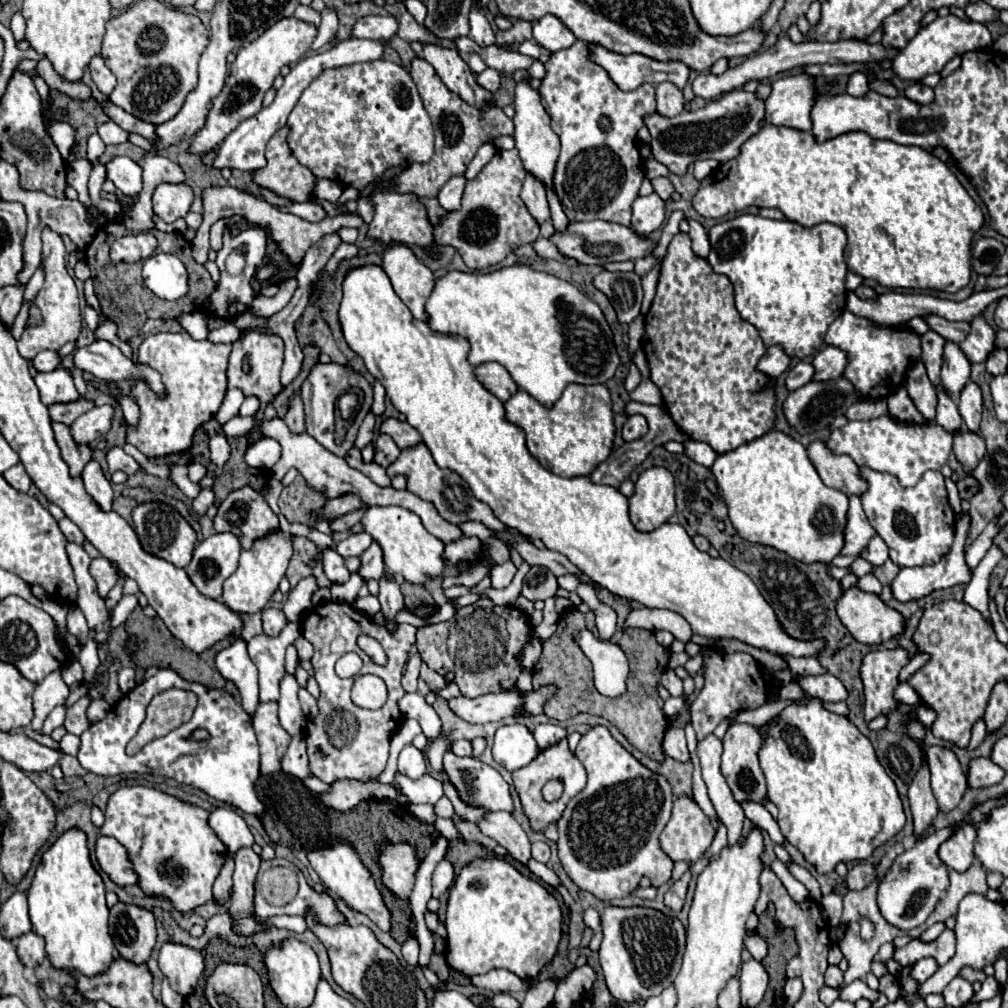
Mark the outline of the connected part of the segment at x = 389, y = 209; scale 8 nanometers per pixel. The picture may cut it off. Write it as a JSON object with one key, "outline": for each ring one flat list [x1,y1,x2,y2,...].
{"outline":[[378,191,372,197,374,201,374,219,368,227,368,235,380,239,382,243,408,243,408,245,422,245,432,247,432,225,426,219,426,209,418,203,418,197,412,193,394,193,394,191]]}

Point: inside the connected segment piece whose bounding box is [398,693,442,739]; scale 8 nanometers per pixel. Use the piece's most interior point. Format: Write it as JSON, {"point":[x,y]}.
{"point":[413,705]}

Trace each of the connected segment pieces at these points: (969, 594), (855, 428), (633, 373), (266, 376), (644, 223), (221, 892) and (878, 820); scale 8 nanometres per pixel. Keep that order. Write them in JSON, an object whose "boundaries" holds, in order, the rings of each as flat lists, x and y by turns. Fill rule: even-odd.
{"boundaries":[[[994,545,974,569,972,581,966,585,966,591,964,591,964,601,972,605,974,609,978,609,990,625,992,625,992,619,990,619,990,609,988,609,988,601,990,601,988,599,988,577,1000,559,1002,559,1002,549]],[[882,415,870,421,848,421,844,427,834,429,826,443,834,453,850,455,856,465,892,473,904,487,912,487,924,471,940,469,946,463,952,451,952,433,940,425,906,425,894,421,890,415]],[[630,361,630,369,628,369,628,375,626,375,626,381,624,381,624,387,626,391,634,391,642,381,642,375,638,371,638,367,634,365,634,361]],[[248,331,232,343,232,353,228,361,228,387,238,387,244,391,244,395,256,395,260,399,260,408,253,415,258,423,264,419,266,403,272,401,282,391,280,389,282,359,284,359,284,341,278,335,258,335,256,331],[244,359,248,359,250,363,248,373,242,369]],[[652,193,648,197,638,197,632,205,632,231,638,235,648,235,656,231,664,221,664,201]],[[228,855,224,861,224,867,220,875,216,877,214,883,214,897,218,905,224,905,226,899,230,897,230,887,232,887,232,873,234,873,234,855]],[[810,697,806,705,792,703,784,707,770,723,766,739,758,751,762,771,768,783,768,797,778,807,778,825,782,835,804,855,818,873,828,873,840,861,860,861,872,855,876,847,892,839,906,823,902,801,894,781,884,773,876,759,872,743,844,715,824,709,824,701]]]}

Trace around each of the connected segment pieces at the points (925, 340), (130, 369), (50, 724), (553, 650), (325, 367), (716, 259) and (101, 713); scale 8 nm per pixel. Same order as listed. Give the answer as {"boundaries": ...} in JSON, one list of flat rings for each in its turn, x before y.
{"boundaries":[[[928,331,922,335,922,361,928,369,928,377,934,385,940,385,942,349,944,349,944,337,940,337,934,331]],[[94,341,88,347,74,351,74,363,80,371,88,371,102,381,120,383,124,379,130,381,146,381,146,385,158,397,166,397,166,389,162,377,150,365,128,359,120,353,120,349,108,341]],[[62,703,62,705,58,705,58,707,54,707,52,711,50,711,50,715,46,717,46,721,44,721,44,729,42,729,42,733,46,733,46,735,50,735,58,725,62,725,64,723,64,717,66,717,66,705]],[[570,609,560,615,556,633,544,641,544,651,540,661,534,665,534,689,540,689,544,685,554,685,558,691,546,701,544,713,552,719,566,721,582,711,606,717,618,731,644,755,662,761,662,737,664,727,668,725,668,719,662,713,662,699,658,695,658,683,662,673,668,669,670,649,656,643,656,637,652,631,644,629,632,629,632,645,624,649,630,661,632,675,628,677,628,689,620,697,604,697,594,687,592,677,592,663,588,657,580,651,578,645,566,645,566,639,572,639,578,629,584,627,584,623,590,623,588,613,578,613,576,609]],[[316,363,310,369,310,375,301,387,300,395,304,404,307,433,312,437,316,437,316,441,320,441,320,445,324,445,328,451,332,451,340,457,344,457,346,451,354,445,360,415,356,417,354,425,348,429,346,439,338,445,334,441,334,409,336,409,336,401,338,401,340,395,344,395,348,391,356,391,356,389,360,389,364,393,364,399,372,399,372,385,358,371,348,371,344,365,338,365,338,363]],[[738,215,732,221,714,225,710,231,712,251,708,263,716,273,726,275,734,285,734,301,742,319,750,321,758,331,766,347,780,343,790,357,806,359,824,347,824,333,828,325,844,309,844,245,846,233,832,223,820,223,814,227,802,227,792,221,772,221,760,215]],[[92,699,92,703,88,705,88,711,86,711,88,721,90,723,96,723,96,721,104,719,106,713,108,713,108,709,110,709,110,705,104,699]]]}

